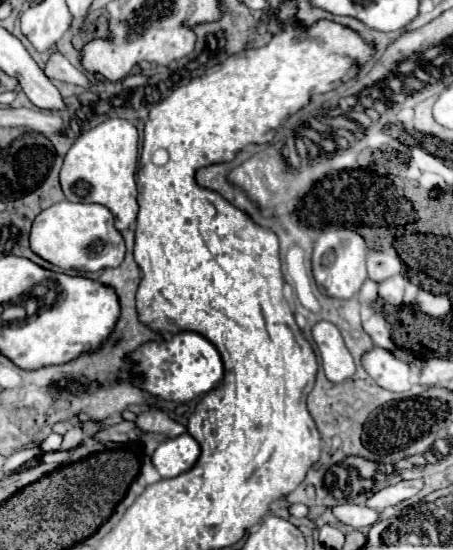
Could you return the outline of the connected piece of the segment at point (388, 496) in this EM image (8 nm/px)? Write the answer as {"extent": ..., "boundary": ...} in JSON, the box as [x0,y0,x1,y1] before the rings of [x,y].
{"extent":[365,479,423,509],"boundary":[[[411,479],[411,481],[399,481],[395,485],[389,485],[389,487],[383,487],[379,491],[375,491],[367,501],[365,505],[371,507],[371,509],[383,509],[383,507],[389,507],[389,505],[397,505],[409,497],[415,497],[423,487],[423,481],[421,479]]]}

